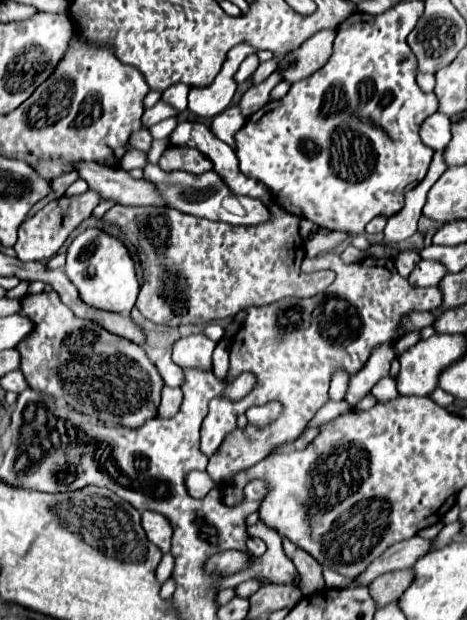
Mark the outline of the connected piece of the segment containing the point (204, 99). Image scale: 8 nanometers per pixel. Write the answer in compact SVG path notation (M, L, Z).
M233 47L215 81L209 87L203 87L203 89L193 87L189 91L189 109L199 117L215 117L217 113L227 109L233 99L233 89L237 87L233 81L233 75L237 69L239 69L237 49Z

